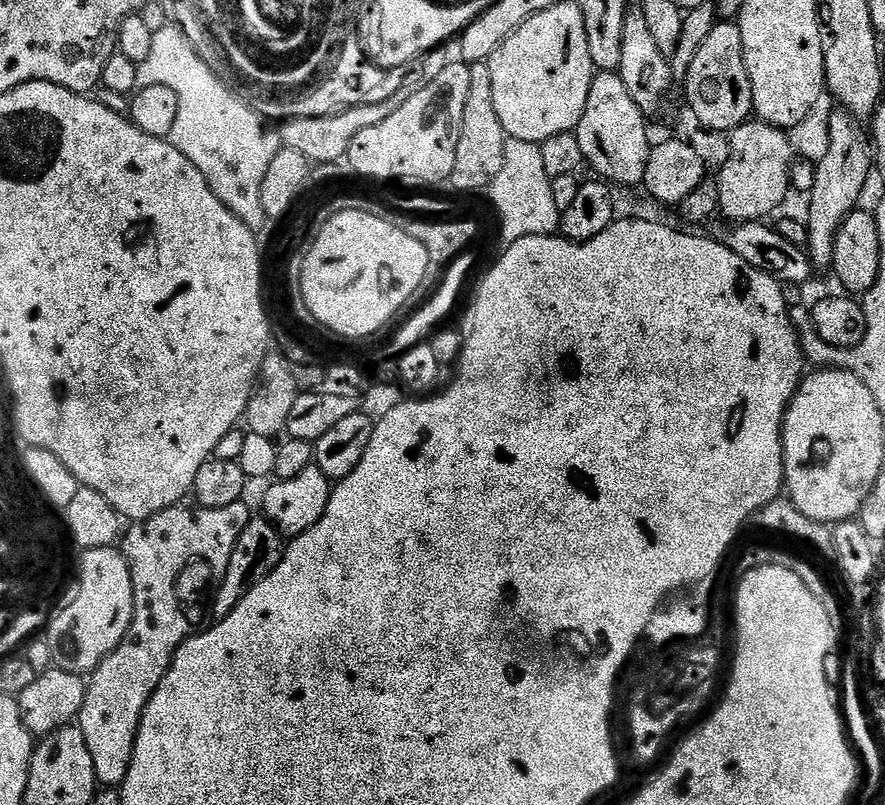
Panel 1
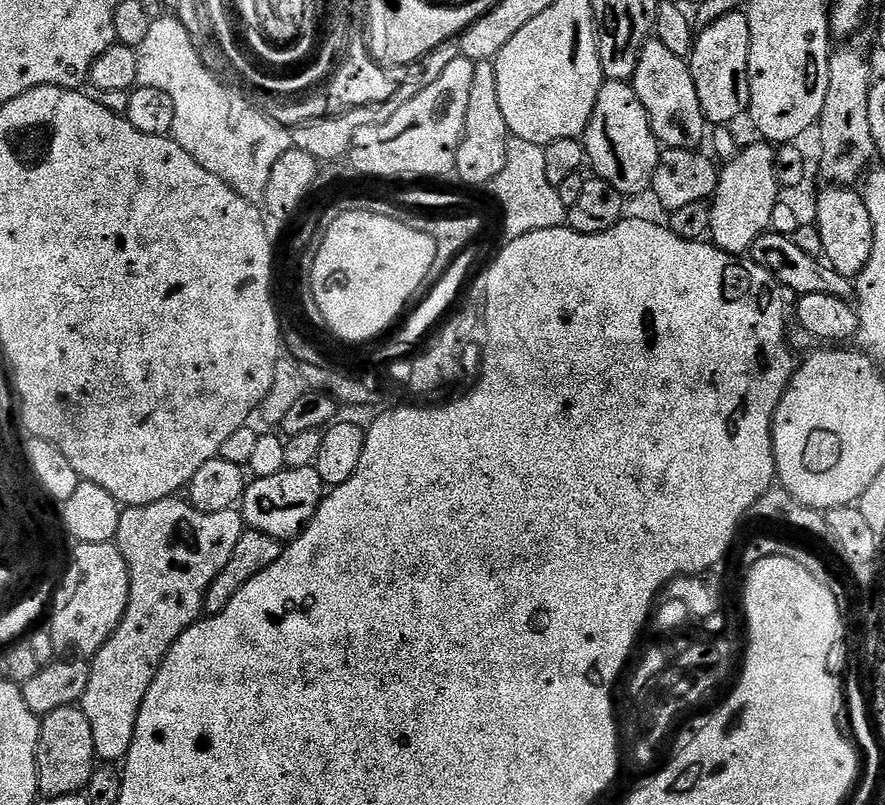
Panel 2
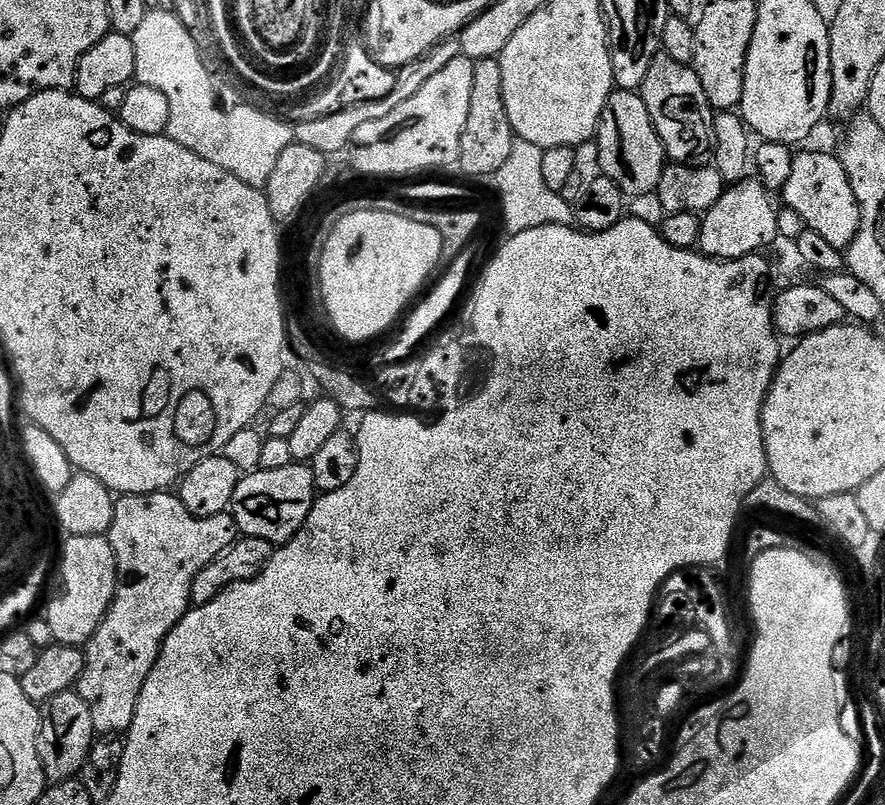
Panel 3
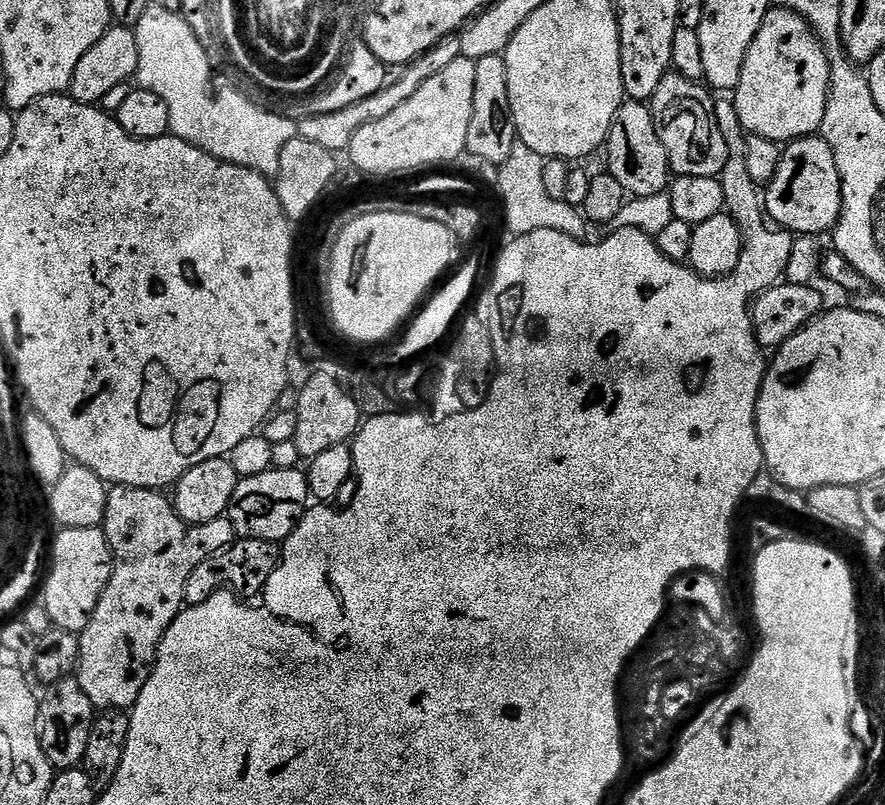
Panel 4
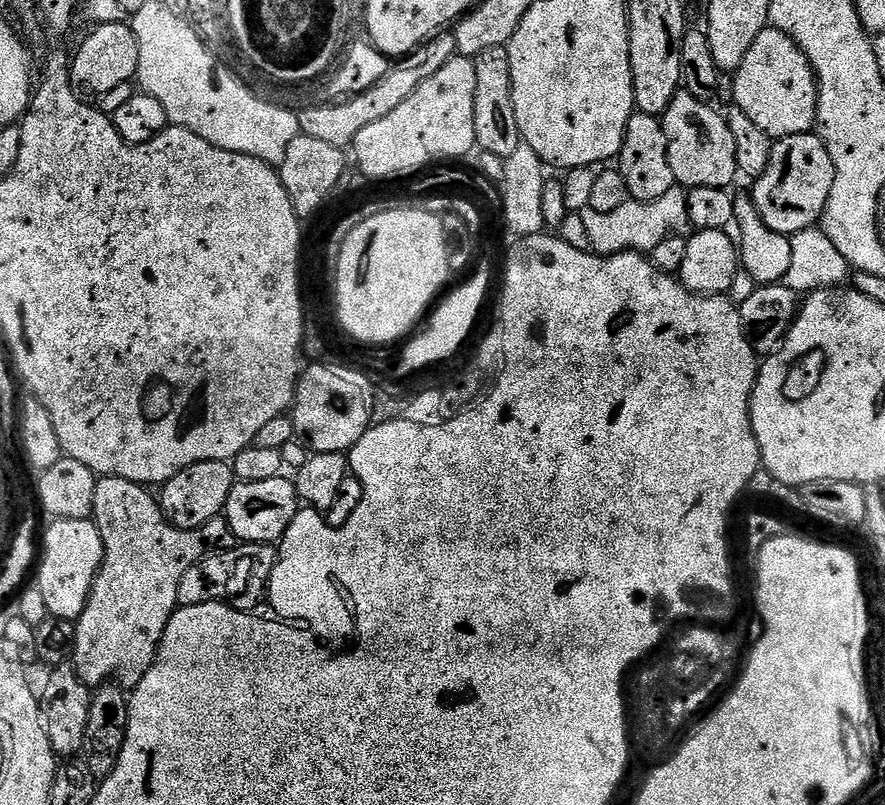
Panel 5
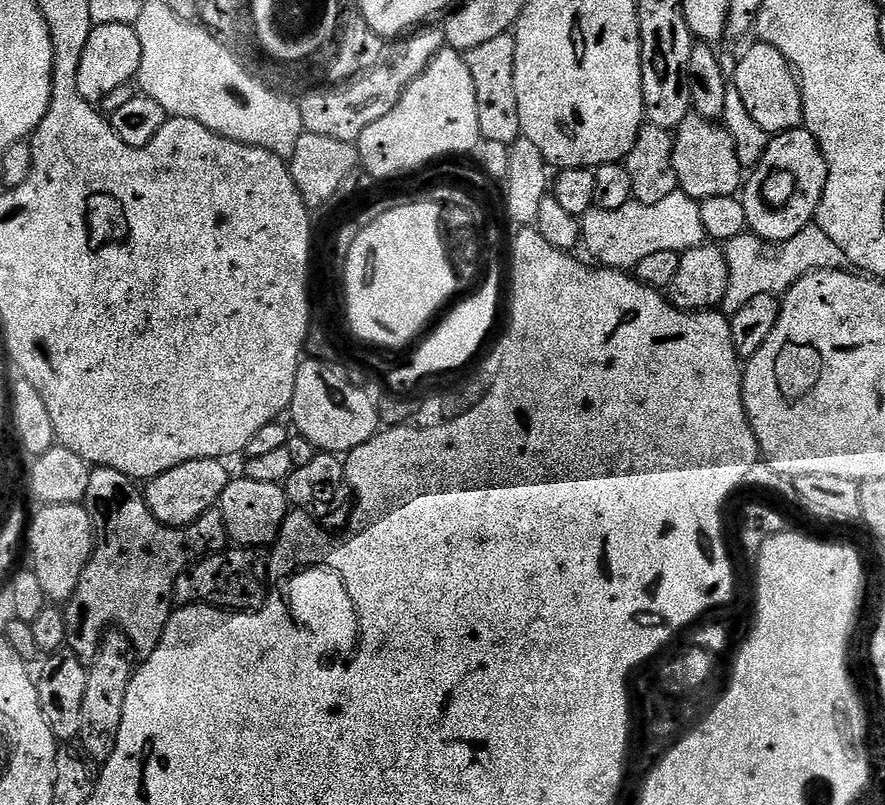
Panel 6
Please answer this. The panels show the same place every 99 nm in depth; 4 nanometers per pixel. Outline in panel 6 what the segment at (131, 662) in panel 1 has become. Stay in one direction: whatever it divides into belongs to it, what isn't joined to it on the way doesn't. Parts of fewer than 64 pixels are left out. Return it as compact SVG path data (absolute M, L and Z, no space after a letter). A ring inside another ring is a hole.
M93 467L89 471L86 498L82 503L92 519L94 547L86 570L82 570L82 578L78 582L76 593L66 604L64 617L68 627L67 647L71 648L81 660L91 662L96 658L96 651L100 649L105 631L115 626L128 635L137 657L143 658L154 654L166 630L168 619L174 611L178 574L182 574L197 558L225 551L229 547L230 537L222 514L218 510L213 510L202 514L202 518L187 524L185 528L172 528L154 518L154 514L144 501L144 493L138 487L137 481L113 468Z

